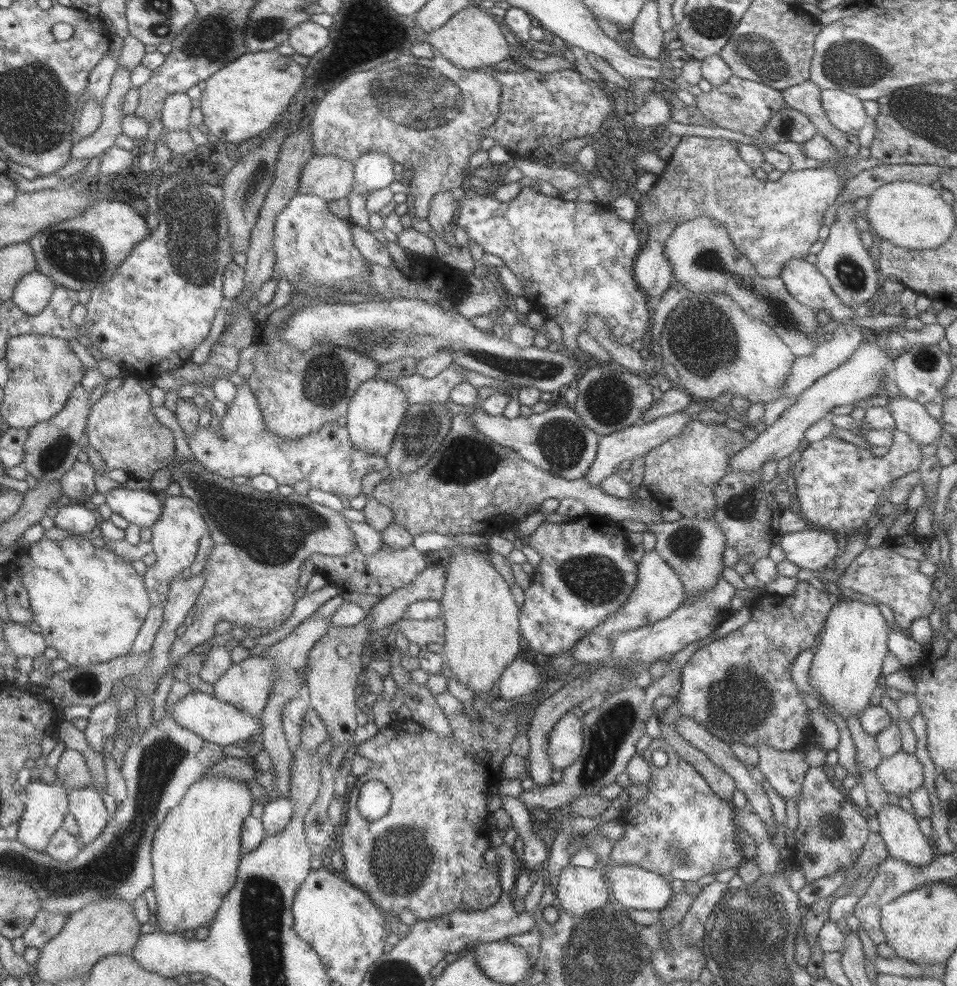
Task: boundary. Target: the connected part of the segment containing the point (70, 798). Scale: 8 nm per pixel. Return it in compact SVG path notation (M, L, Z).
M92 784L66 793L66 812L75 819L79 828L76 837L83 845L101 833L109 817Z

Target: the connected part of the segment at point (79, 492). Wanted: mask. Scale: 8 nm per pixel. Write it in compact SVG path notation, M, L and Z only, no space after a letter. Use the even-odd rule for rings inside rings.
M75 461L59 479L63 501L89 498L93 492L92 475L89 462Z

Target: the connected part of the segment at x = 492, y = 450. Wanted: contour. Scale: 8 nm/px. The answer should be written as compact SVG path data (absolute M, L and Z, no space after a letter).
M461 412L451 417L449 431L445 434L438 449L421 468L417 468L415 472L409 472L407 475L402 474L399 479L380 481L373 488L371 498L378 504L389 508L392 513L392 521L399 524L401 528L405 528L411 537L425 532L451 536L479 532L482 536L489 537L491 534L499 534L504 528L514 529L518 519L527 516L533 506L540 506L545 500L551 498L557 501L573 498L573 500L583 503L586 514L601 518L609 517L617 524L620 521L631 521L647 526L663 522L660 512L649 510L644 502L628 502L625 499L609 496L598 485L592 486L586 478L564 480L537 468L534 464L523 460L513 450L503 448L503 446L491 442L489 438L481 436L479 432L475 432L467 414Z

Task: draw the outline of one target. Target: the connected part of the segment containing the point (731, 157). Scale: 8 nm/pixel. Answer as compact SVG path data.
M683 136L663 170L656 176L650 190L636 202L636 212L647 228L655 227L659 221L673 223L673 226L687 222L699 215L707 215L723 225L735 250L743 256L761 278L779 276L781 267L789 259L804 259L809 246L817 240L823 212L839 194L843 182L851 178L853 171L837 171L835 167L799 169L785 171L777 180L757 179L752 170L737 155L737 142L724 139Z

